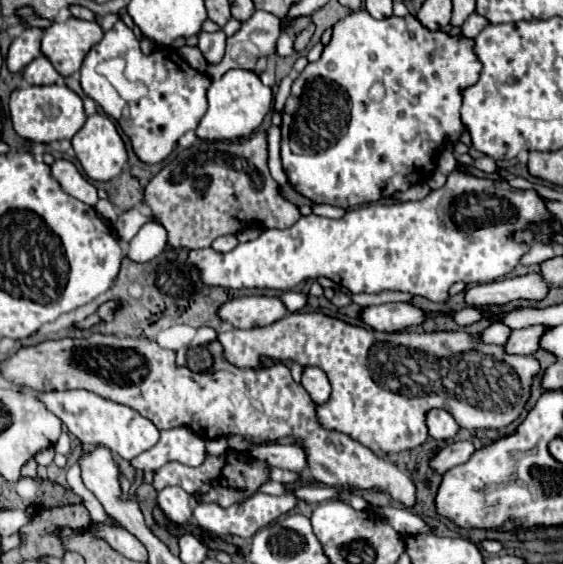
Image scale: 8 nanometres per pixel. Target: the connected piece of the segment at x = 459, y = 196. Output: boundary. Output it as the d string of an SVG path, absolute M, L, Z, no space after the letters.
M453 172L447 184L433 190L427 198L417 202L395 202L395 204L369 204L363 208L349 210L343 218L331 220L315 214L301 216L297 224L285 230L263 230L257 240L239 244L231 252L215 252L213 248L189 250L189 262L201 270L201 280L207 286L223 288L277 288L291 290L301 280L327 276L333 282L349 288L351 292L381 292L381 290L403 290L429 298L433 302L443 300L445 292L453 282L479 284L493 282L509 274L519 258L533 244L529 230L531 222L547 218L547 208L537 192L517 190L507 182L477 178L469 174Z

